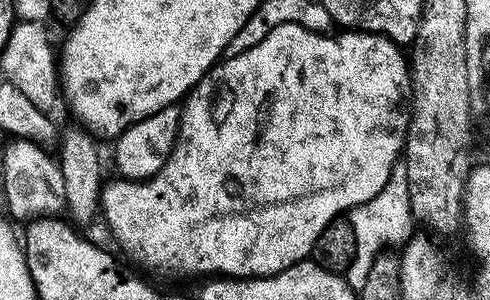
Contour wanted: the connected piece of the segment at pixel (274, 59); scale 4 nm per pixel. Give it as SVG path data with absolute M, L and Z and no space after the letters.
M298 24L275 26L259 46L226 55L209 73L191 89L180 105L181 126L177 130L177 145L154 176L147 180L113 178L106 183L99 195L99 212L109 223L117 244L133 260L145 268L158 268L161 272L182 272L185 276L200 278L256 278L274 276L277 272L302 263L308 252L317 247L319 234L332 220L338 219L349 209L375 198L393 169L398 167L405 150L410 118L412 74L410 61L402 45L388 36L356 30L338 31L338 36L312 32Z

